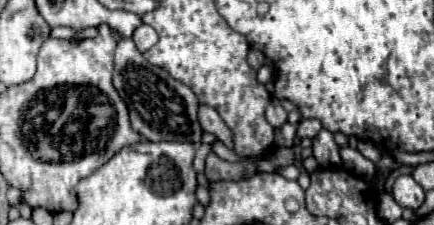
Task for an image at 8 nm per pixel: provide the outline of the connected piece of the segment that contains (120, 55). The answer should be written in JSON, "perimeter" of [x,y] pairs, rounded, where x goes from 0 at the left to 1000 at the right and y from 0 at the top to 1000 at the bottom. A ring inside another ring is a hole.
{"perimeter":[[[276,169],[263,231],[263,391],[276,436],[290,453],[300,489],[300,551],[318,596],[336,622],[373,631],[373,622],[415,622],[415,631],[452,631],[465,604],[452,489],[456,436],[452,418],[419,364],[401,347],[382,347],[364,293],[336,276],[327,231],[309,204],[304,169]]]}

